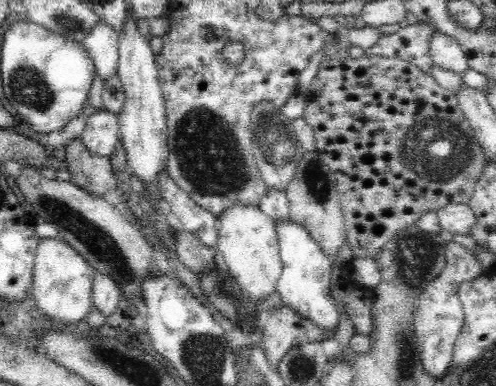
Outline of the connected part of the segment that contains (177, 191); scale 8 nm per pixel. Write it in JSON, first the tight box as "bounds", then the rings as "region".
{"bounds":[158,170,218,248],"region":[[[164,170],[160,174],[158,184],[160,184],[160,192],[162,192],[164,200],[172,208],[174,222],[180,228],[184,228],[188,234],[194,234],[208,248],[216,246],[216,242],[218,242],[218,218],[210,210],[196,204],[190,198],[190,194],[186,194],[182,188],[178,188],[178,184],[170,178],[168,170]]]}

